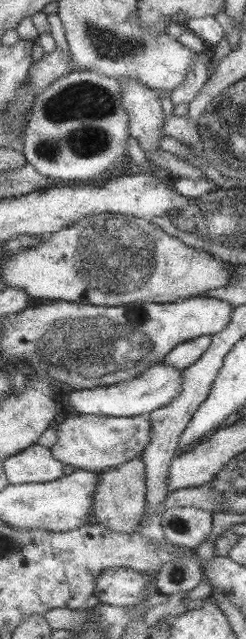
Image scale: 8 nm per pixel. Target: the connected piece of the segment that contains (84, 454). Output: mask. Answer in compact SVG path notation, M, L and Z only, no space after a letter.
M70 414L56 427L57 442L51 449L54 456L65 465L94 473L107 472L144 455L152 442L152 426L153 421L149 416L107 417Z

